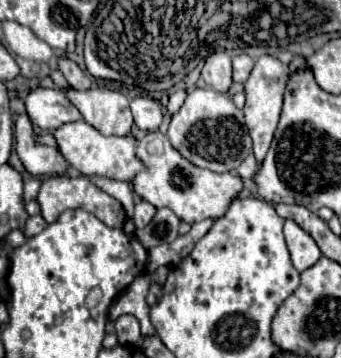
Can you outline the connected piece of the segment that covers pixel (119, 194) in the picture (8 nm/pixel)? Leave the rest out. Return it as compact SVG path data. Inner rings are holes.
M88 176L88 180L96 182L100 190L108 192L110 196L114 196L118 202L122 202L124 210L128 216L134 214L134 196L132 196L132 188L128 182L118 182L118 180L108 180L104 176Z

